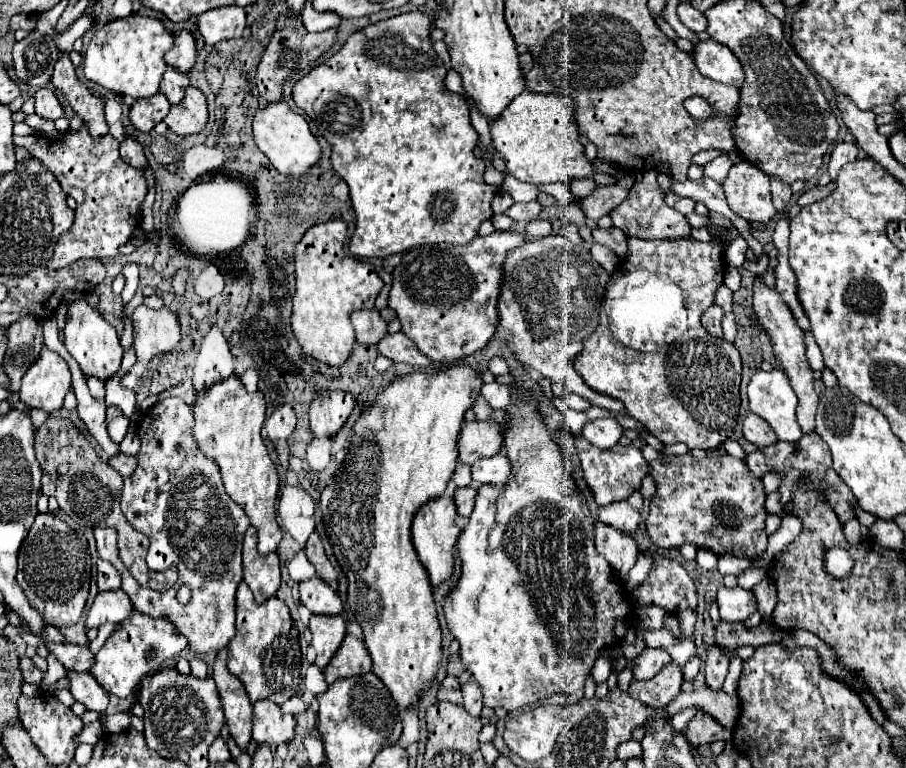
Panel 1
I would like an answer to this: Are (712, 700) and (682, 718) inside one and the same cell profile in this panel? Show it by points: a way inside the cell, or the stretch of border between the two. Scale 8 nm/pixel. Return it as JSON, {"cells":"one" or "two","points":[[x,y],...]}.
{"cells":"two","points":[[669,718],[672,718],[676,713],[679,713],[687,708],[692,708],[693,706],[699,708],[701,712]]}

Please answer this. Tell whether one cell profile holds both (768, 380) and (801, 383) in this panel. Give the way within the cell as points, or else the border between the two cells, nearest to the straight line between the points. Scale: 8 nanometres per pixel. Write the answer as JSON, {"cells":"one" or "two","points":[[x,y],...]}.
{"cells":"two","points":[[784,371],[799,399],[796,419],[803,434]]}

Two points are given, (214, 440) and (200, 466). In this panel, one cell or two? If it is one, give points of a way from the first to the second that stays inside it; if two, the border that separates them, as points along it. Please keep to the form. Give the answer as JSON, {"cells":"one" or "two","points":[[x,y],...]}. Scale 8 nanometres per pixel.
{"cells":"two","points":[[193,407],[195,425],[192,429],[192,435],[196,443],[198,443],[200,451],[206,457],[213,459],[220,468],[222,481],[228,495]]}

